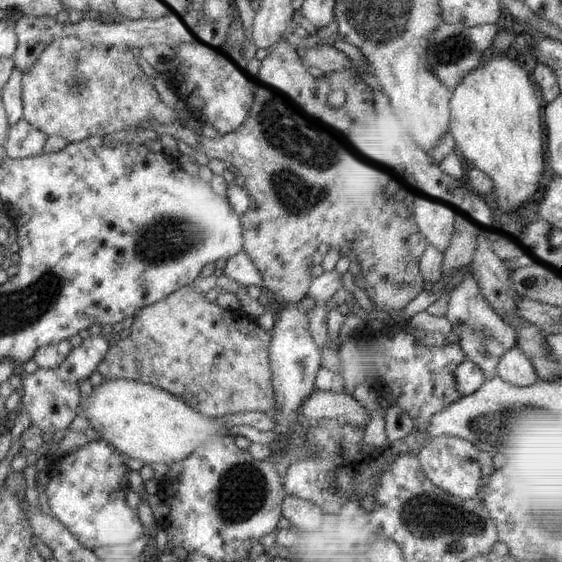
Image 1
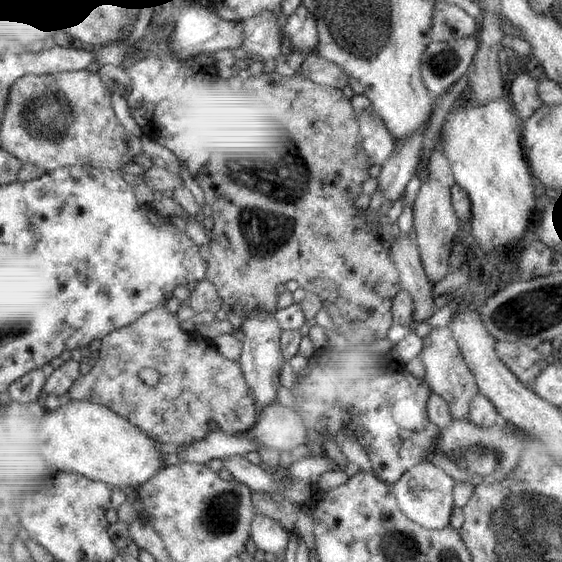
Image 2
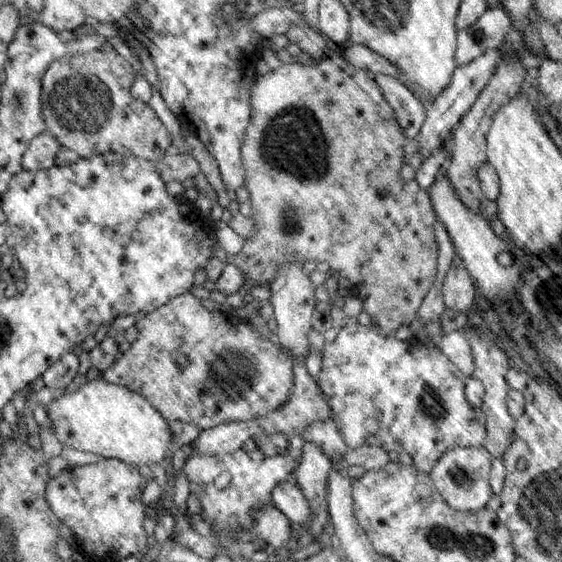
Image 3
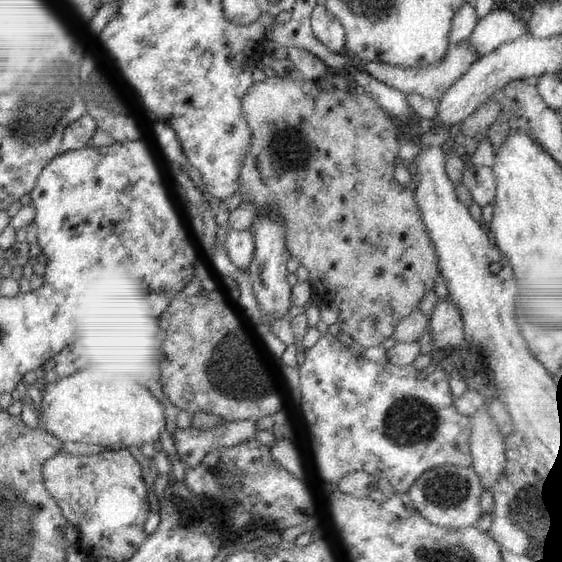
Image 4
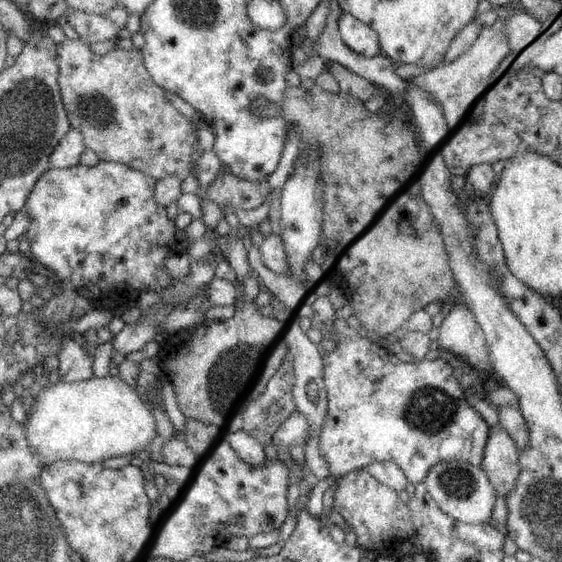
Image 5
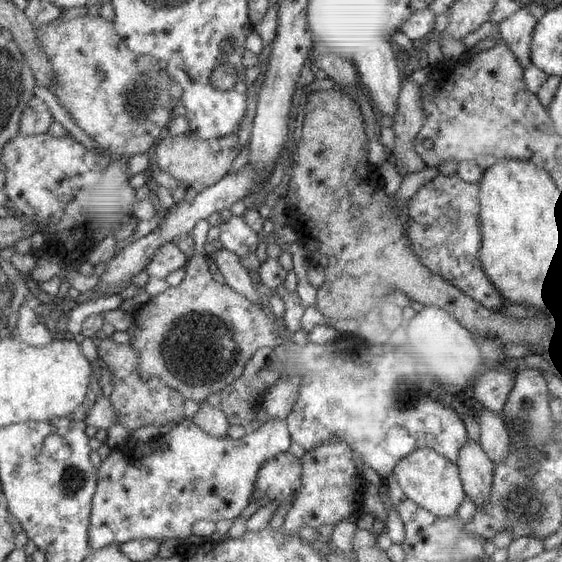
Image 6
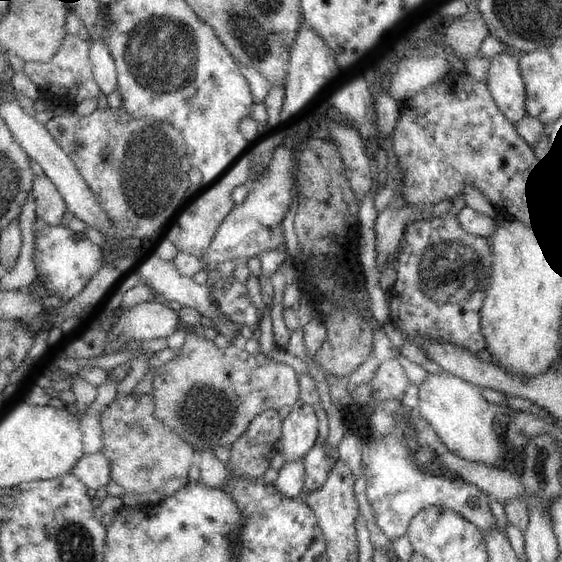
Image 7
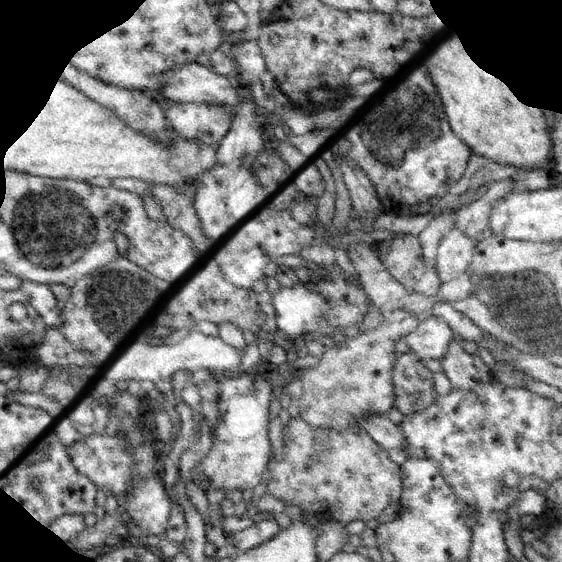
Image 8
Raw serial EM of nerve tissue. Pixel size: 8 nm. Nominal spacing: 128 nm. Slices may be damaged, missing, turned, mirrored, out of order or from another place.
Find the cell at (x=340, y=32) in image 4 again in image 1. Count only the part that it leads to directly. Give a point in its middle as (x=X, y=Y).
(x=319, y=5)

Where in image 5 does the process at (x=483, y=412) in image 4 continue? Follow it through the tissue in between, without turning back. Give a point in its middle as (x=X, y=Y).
(x=500, y=460)

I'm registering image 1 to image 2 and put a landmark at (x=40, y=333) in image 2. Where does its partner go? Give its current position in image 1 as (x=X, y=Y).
(x=72, y=305)

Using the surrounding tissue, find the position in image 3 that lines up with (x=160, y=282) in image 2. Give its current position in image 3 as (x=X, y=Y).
(x=189, y=265)

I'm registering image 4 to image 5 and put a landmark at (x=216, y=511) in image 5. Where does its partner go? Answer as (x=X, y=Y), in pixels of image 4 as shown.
(x=247, y=508)

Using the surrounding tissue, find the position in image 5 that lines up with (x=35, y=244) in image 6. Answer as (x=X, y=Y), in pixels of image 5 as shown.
(x=76, y=280)

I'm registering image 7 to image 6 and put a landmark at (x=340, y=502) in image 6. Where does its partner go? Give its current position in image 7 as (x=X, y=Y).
(x=353, y=558)

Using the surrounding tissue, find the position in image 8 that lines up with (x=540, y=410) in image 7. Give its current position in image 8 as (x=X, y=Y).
(x=561, y=144)

